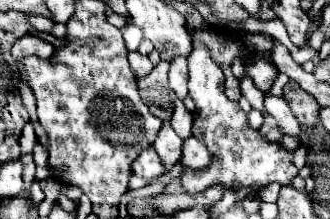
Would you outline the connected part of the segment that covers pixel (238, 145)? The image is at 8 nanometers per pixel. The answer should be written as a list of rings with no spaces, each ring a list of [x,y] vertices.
[[[187,25],[187,31],[193,43],[193,51],[189,55],[189,95],[193,97],[199,113],[199,119],[193,125],[193,135],[207,143],[209,151],[215,155],[217,161],[207,169],[199,169],[199,171],[185,169],[181,175],[185,191],[199,193],[215,183],[231,187],[235,181],[239,181],[243,187],[249,187],[251,183],[269,185],[273,181],[281,185],[289,185],[291,179],[297,175],[297,167],[291,161],[293,151],[285,149],[281,143],[265,139],[261,133],[253,131],[247,125],[247,115],[239,107],[239,103],[233,103],[223,95],[225,77],[221,67],[211,59],[211,51],[207,49],[205,43],[201,43],[195,37],[193,27]]]

